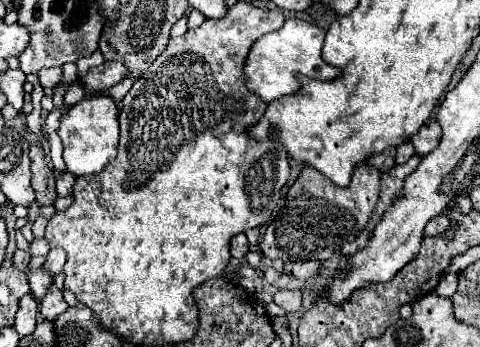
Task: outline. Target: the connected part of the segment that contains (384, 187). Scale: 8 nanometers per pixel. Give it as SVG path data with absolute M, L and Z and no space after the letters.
M414 155L404 165L394 165L392 169L382 171L382 175L380 175L380 203L376 203L376 209L374 209L376 219L382 217L382 213L392 205L392 199L396 199L396 195L402 191L404 179L412 173L412 161L420 161L420 157Z

